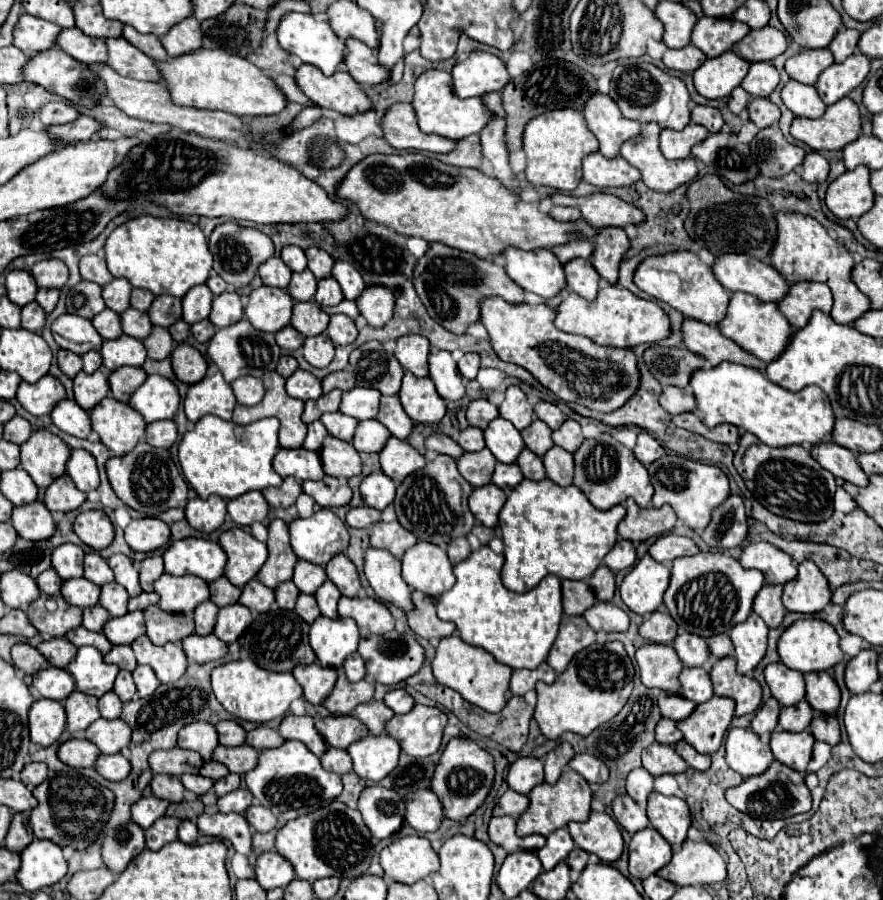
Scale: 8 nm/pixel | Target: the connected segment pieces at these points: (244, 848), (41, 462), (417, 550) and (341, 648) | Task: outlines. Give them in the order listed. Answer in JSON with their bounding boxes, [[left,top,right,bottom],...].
[[197,814,251,856],[21,430,69,488],[403,540,455,598],[309,616,359,668]]

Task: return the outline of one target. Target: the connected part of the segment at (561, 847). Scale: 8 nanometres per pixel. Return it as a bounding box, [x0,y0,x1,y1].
[537,828,575,870]

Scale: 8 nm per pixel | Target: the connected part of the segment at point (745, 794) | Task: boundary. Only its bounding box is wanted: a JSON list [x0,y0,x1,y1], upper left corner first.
[725,760,811,820]

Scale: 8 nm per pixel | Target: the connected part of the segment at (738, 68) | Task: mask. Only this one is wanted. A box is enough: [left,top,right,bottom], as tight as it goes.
[693,50,749,100]

